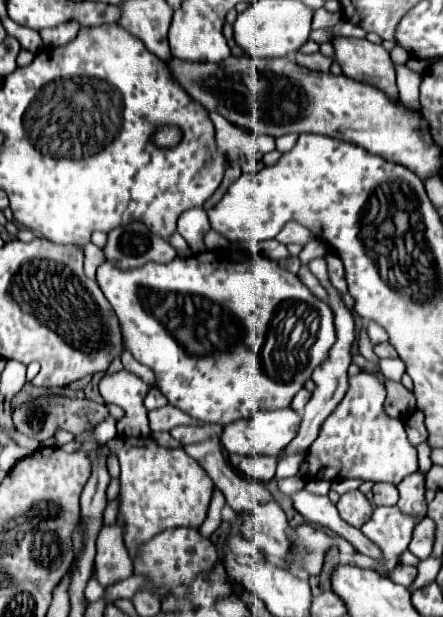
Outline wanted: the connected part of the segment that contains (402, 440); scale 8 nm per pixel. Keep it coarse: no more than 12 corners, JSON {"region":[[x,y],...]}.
{"region":[[367,371],[301,461],[309,479],[399,483],[417,471]]}

